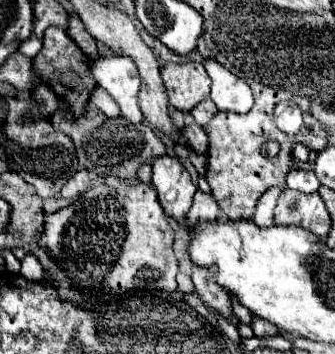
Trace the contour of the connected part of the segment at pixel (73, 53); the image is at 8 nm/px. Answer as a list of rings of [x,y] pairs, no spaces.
[[[49,27],[43,35],[43,49],[33,59],[33,73],[35,79],[53,89],[57,99],[69,109],[71,117],[77,121],[85,117],[85,105],[91,99],[93,89],[97,87],[91,75],[91,59],[83,53],[83,49],[65,33],[63,27]]]

